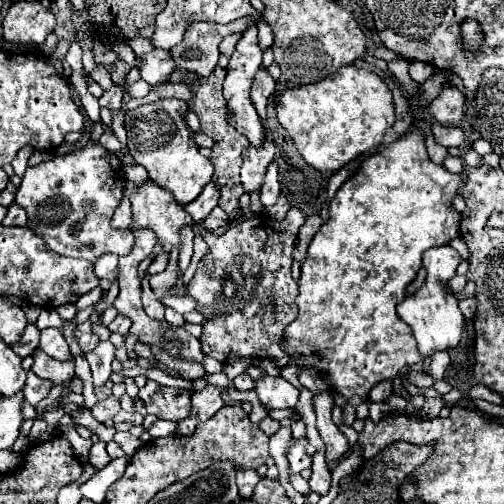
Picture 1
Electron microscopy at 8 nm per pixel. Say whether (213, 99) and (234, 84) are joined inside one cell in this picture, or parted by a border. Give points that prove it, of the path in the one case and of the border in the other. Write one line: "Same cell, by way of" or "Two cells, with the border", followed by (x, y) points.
Two cells, with the border (226, 70), (227, 75), (223, 82), (223, 94), (227, 99), (229, 122), (233, 125), (233, 128), (237, 129), (238, 133), (244, 134), (249, 141)

